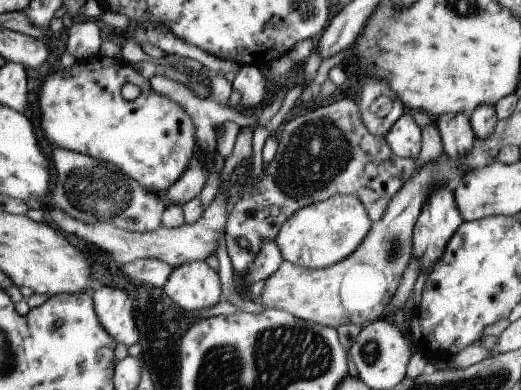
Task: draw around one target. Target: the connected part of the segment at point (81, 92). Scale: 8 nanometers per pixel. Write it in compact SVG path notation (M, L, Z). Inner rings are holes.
M101 55L86 62L76 62L69 70L61 69L46 75L38 95L40 107L40 126L46 139L57 148L74 151L98 159L99 162L112 163L121 171L136 179L142 187L164 194L186 172L196 149L196 127L190 115L172 99L158 95L150 81L137 73L123 59L111 59ZM129 81L138 88L138 95L128 100L121 95L123 82Z

